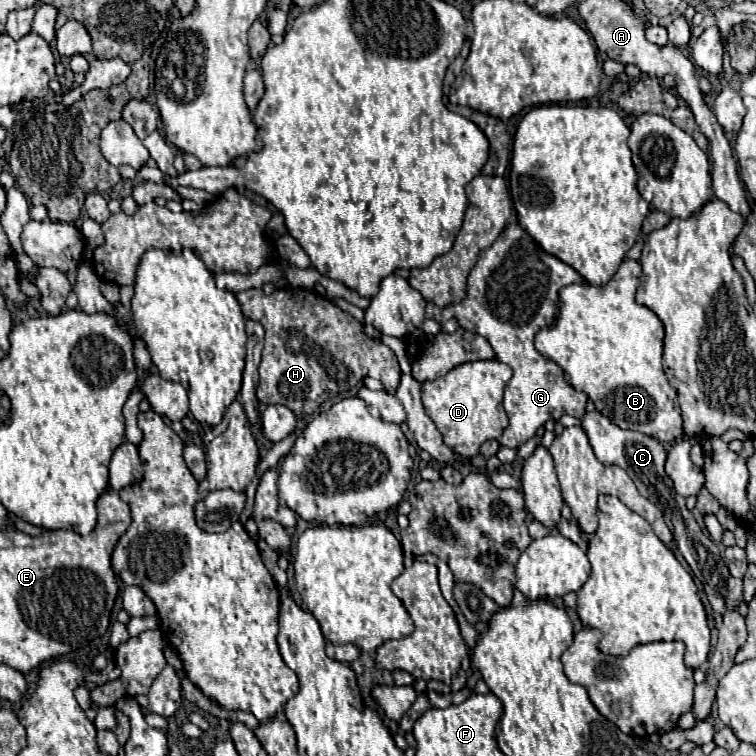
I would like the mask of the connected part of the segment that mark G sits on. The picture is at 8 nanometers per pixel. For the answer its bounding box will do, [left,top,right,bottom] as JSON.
[426,223,588,449]

